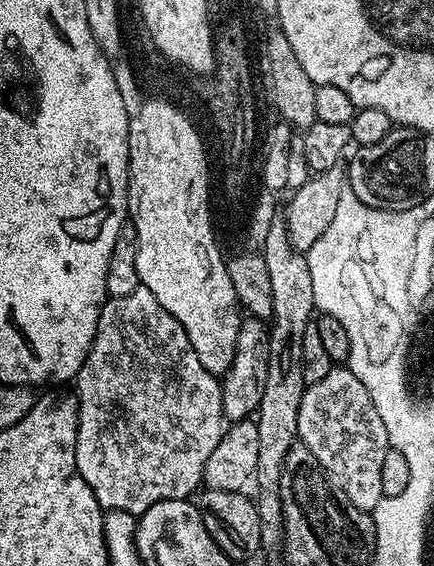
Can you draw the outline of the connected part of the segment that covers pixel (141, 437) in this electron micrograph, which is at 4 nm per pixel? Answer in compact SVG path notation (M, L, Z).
M138 286L131 296L119 296L109 298L101 308L99 324L93 337L93 347L89 350L87 360L83 368L77 373L75 379L75 397L77 399L77 471L83 476L85 483L91 488L95 500L101 506L102 511L112 512L118 510L124 514L140 516L153 504L159 504L163 500L175 500L176 498L188 499L193 489L196 491L202 485L205 476L205 465L215 452L215 448L221 442L223 435L223 415L221 413L221 387L218 375L207 372L205 362L199 356L195 356L195 348L191 348L191 340L187 340L187 332L183 332L183 324L151 296L146 286Z

